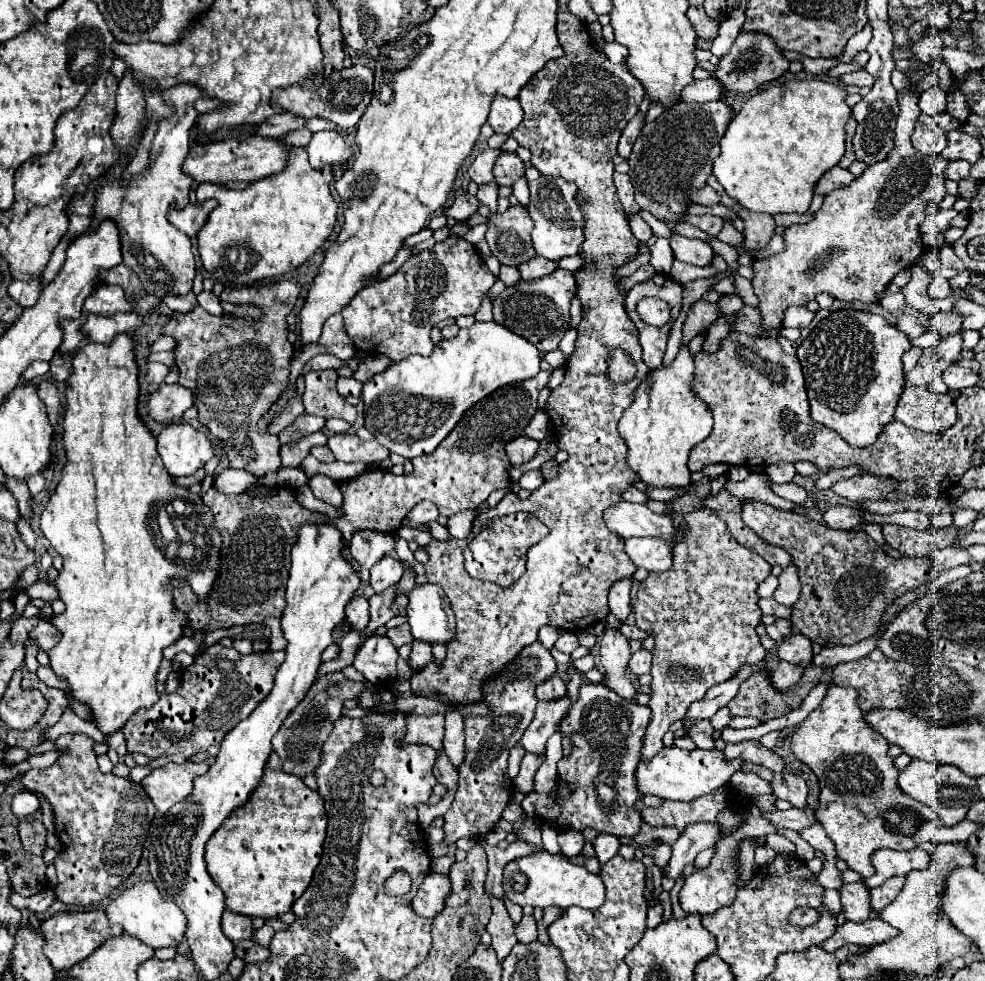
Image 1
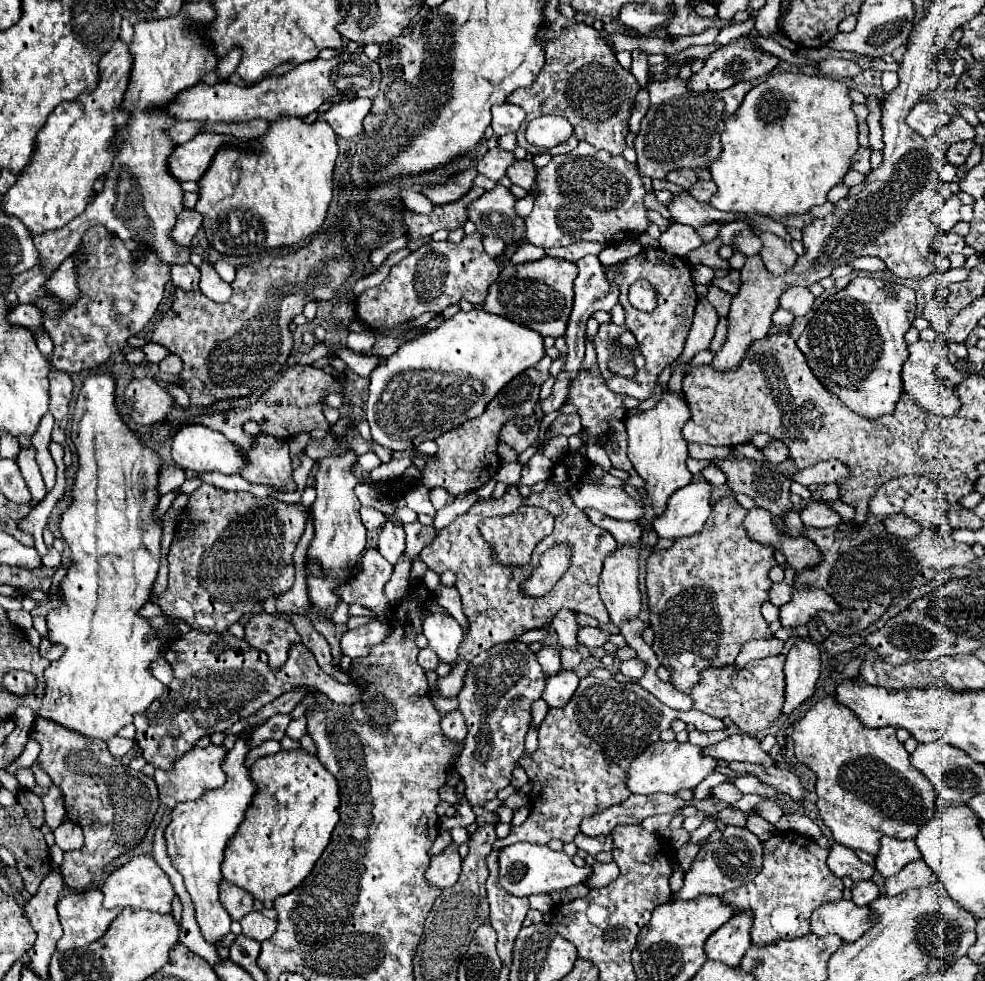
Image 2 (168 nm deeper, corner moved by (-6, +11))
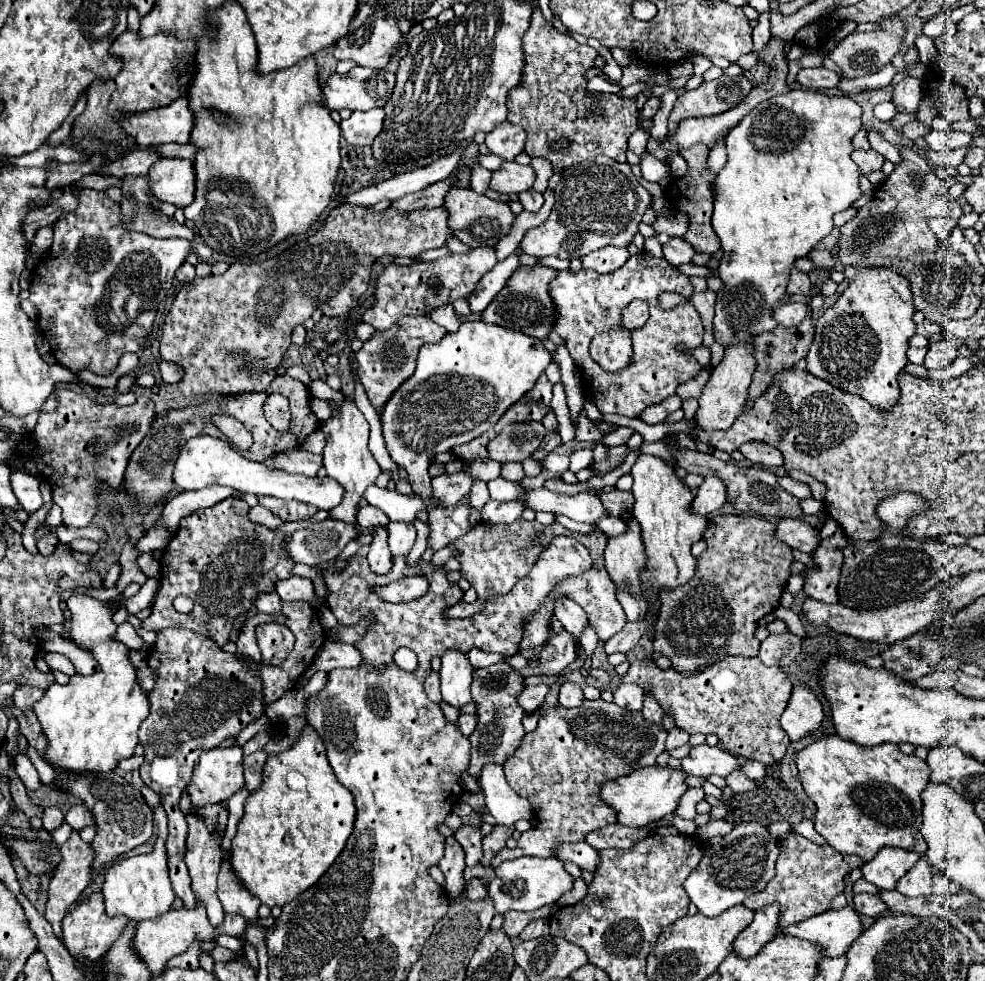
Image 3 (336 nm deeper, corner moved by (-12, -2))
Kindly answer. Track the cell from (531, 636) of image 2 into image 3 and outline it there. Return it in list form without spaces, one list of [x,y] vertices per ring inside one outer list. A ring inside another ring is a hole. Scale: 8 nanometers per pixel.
[[[472,648],[468,652],[468,660],[474,669],[488,667],[494,663],[502,661],[502,658],[505,658],[505,656],[498,653],[480,651],[476,648]]]

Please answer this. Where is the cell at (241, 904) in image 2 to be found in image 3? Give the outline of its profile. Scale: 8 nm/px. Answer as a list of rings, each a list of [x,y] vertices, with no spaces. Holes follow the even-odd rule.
[[[230,851],[224,855],[222,869],[218,873],[218,897],[226,913],[238,913],[244,915],[248,921],[256,921],[260,899],[256,899],[248,889],[244,889],[244,885],[232,871]]]

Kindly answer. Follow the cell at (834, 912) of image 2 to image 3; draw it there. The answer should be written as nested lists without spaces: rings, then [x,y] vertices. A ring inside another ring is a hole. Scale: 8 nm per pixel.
[[[844,907],[838,911],[824,911],[824,915],[806,919],[804,923],[788,925],[784,933],[808,939],[810,943],[818,945],[818,951],[824,957],[836,957],[846,953],[860,937],[862,923],[852,907]]]

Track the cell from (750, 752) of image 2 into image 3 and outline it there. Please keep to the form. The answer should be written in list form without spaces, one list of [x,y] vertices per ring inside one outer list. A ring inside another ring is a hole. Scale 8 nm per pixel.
[[[704,743],[690,749],[690,753],[682,759],[682,769],[684,773],[696,777],[710,777],[710,775],[724,777],[734,769],[740,769],[740,765],[734,755],[728,755],[728,751],[718,747],[708,747]]]

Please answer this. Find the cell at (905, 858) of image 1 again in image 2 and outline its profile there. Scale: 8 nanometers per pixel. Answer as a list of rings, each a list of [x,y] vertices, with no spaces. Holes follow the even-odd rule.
[[[890,836],[880,838],[880,852],[876,856],[876,870],[884,876],[890,878],[898,874],[908,862],[920,860],[922,854],[916,846],[914,840],[896,840]]]

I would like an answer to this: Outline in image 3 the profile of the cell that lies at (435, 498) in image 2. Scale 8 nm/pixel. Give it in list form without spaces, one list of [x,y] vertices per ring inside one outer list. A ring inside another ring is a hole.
[[[464,471],[454,473],[454,475],[440,475],[431,480],[434,495],[446,505],[452,507],[456,505],[466,493],[470,493],[472,487],[472,477],[468,477]]]

